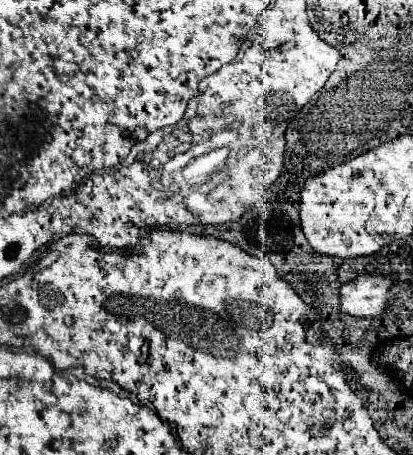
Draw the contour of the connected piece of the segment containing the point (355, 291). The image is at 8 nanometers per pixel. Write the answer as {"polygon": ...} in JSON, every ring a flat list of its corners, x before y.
{"polygon":[[382,275,356,277,340,287,340,311,352,317,378,317,388,305,388,289,394,281]]}

